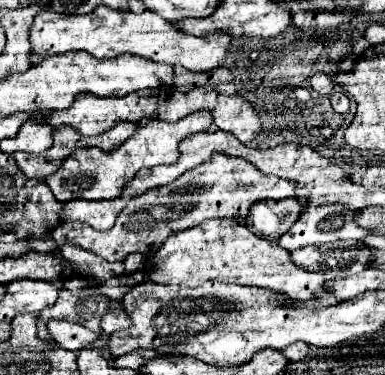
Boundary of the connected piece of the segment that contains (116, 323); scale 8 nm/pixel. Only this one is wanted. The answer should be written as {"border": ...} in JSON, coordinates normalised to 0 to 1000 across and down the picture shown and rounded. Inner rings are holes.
{"border":[[[314,813],[304,829],[294,824],[294,835],[273,840],[268,856],[262,856],[262,872],[268,872],[268,883],[273,883],[278,893],[288,893],[288,888],[299,888],[299,883],[309,883],[309,877],[330,877],[330,872],[335,872],[335,845],[325,845],[319,813]]]}

